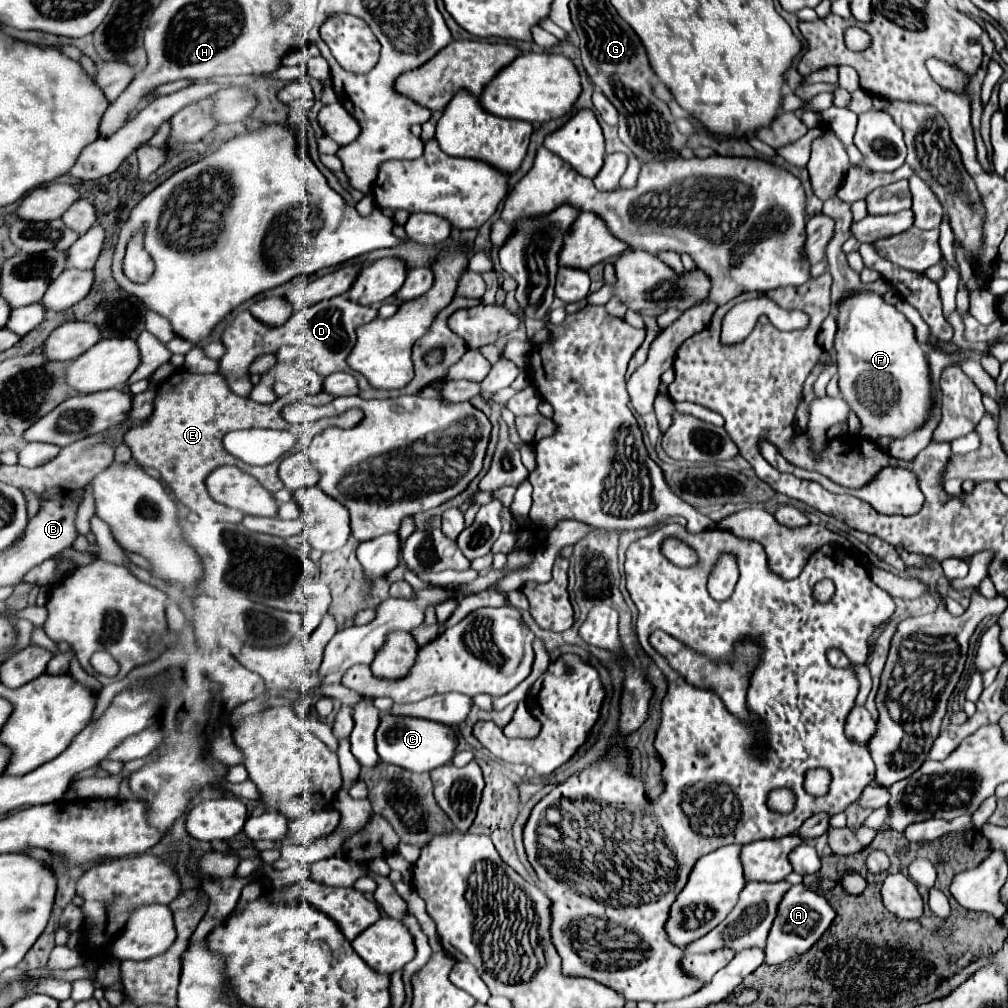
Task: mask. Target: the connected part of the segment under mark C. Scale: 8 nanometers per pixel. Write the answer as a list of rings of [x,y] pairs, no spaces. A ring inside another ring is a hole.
[[[394,714],[380,716],[380,726],[376,730],[376,750],[384,762],[402,766],[412,772],[430,772],[432,768],[450,762],[456,746],[456,730],[446,724],[430,722],[426,718],[394,718]]]

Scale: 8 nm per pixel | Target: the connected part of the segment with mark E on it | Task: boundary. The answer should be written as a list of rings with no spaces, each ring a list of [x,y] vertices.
[[[184,368],[174,372],[168,380],[164,380],[158,388],[158,396],[154,400],[154,412],[150,416],[150,422],[142,428],[134,428],[126,434],[124,442],[132,450],[132,458],[146,468],[156,468],[162,474],[162,480],[168,484],[168,488],[174,492],[174,496],[194,510],[200,518],[210,518],[216,522],[240,522],[242,514],[234,508],[228,508],[224,504],[214,502],[208,496],[206,490],[206,476],[216,470],[218,466],[238,466],[240,470],[252,474],[268,492],[278,492],[284,488],[282,480],[278,478],[278,462],[272,462],[270,466],[248,466],[242,460],[234,458],[228,454],[222,446],[222,436],[232,430],[242,430],[242,428],[286,428],[296,436],[296,444],[290,450],[290,454],[296,454],[300,450],[306,450],[312,442],[312,438],[322,432],[324,428],[352,428],[362,420],[362,410],[352,408],[340,416],[326,418],[322,422],[314,424],[302,424],[294,426],[288,424],[282,416],[280,410],[290,402],[290,392],[280,396],[272,404],[256,404],[250,398],[236,396],[234,392],[228,390],[224,378],[220,374],[192,374]]]

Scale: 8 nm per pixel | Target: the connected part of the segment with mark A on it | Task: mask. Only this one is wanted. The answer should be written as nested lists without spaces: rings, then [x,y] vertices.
[[[792,886],[778,904],[778,914],[774,918],[774,926],[770,928],[766,948],[764,948],[764,962],[766,964],[782,964],[788,958],[804,954],[812,948],[812,944],[828,930],[830,922],[834,920],[834,910],[818,892],[800,886]]]

